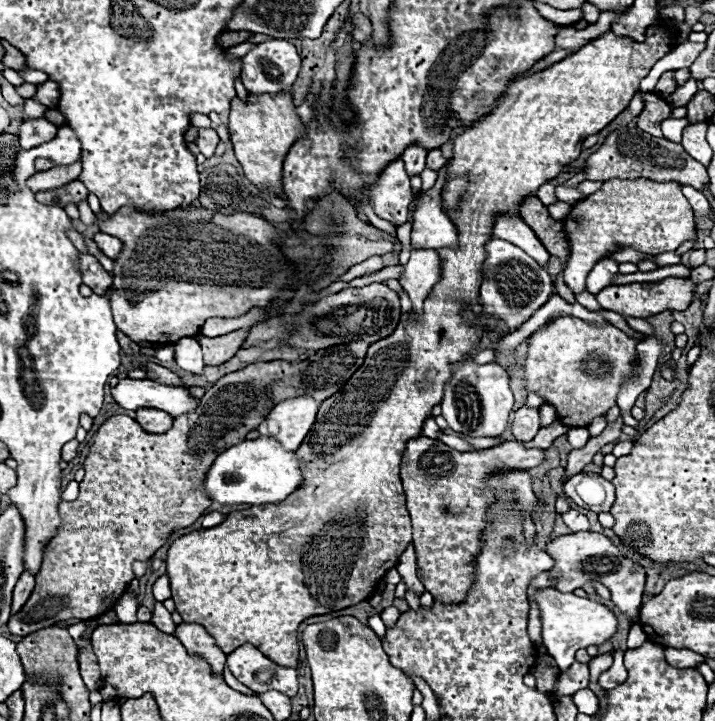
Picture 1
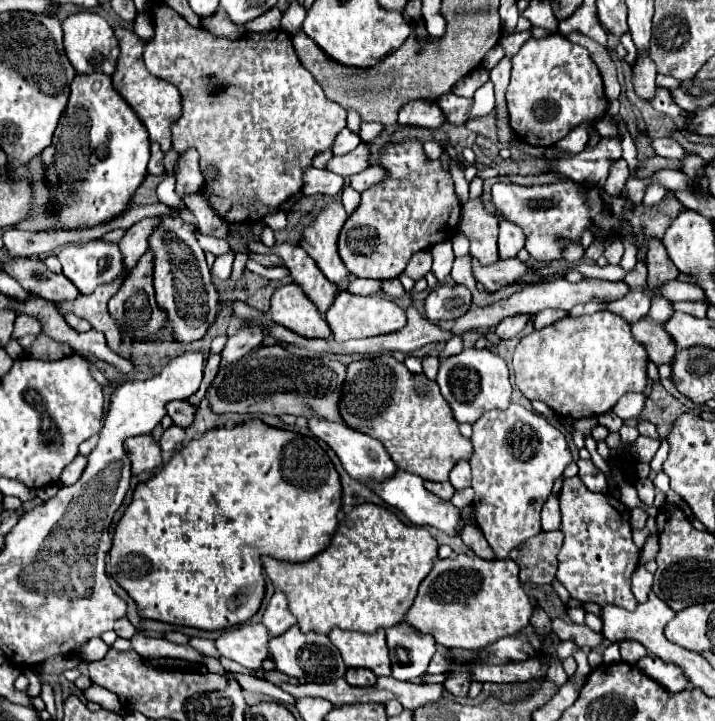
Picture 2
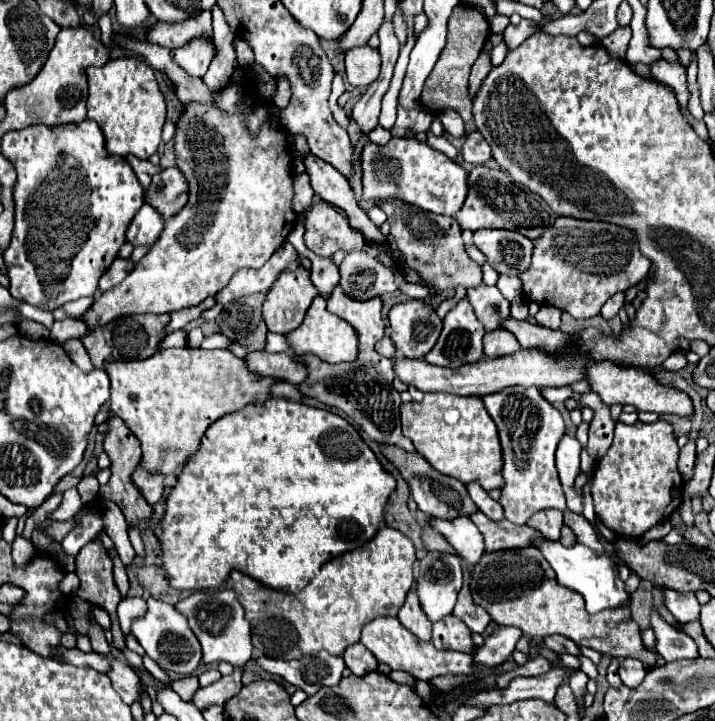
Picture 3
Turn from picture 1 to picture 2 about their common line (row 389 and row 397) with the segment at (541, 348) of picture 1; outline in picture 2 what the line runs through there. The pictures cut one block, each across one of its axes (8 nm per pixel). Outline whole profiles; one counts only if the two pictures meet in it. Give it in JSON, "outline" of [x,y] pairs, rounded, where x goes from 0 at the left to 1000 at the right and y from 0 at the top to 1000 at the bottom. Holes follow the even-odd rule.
{"outline":[[[839,430],[828,438],[792,438],[758,458],[727,469],[716,508],[722,535],[738,555],[755,555],[789,580],[839,577],[859,566],[867,549],[901,544],[906,488],[890,474],[881,449],[853,433]]]}

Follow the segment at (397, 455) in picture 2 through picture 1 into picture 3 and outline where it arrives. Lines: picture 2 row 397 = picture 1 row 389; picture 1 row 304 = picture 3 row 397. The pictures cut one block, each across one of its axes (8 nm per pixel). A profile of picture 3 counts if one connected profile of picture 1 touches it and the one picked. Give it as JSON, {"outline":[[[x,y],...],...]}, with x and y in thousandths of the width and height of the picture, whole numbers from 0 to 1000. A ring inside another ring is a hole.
{"outline":[[[593,546],[590,558],[562,560],[562,602],[571,605],[582,621],[613,655],[641,663],[646,671],[669,669],[680,682],[705,674],[702,671],[702,621],[691,583],[683,577],[674,552],[669,549],[632,549],[632,546]]]}

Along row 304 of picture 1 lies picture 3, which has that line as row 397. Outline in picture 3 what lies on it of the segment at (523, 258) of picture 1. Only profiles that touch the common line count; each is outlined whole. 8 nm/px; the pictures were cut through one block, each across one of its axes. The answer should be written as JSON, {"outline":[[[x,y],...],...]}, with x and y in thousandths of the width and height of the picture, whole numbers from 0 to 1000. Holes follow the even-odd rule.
{"outline":[[[708,538],[674,555],[697,591],[702,616],[705,677],[697,699],[705,705],[705,718],[719,727],[736,727],[736,721],[755,707],[778,705],[789,710],[792,691],[775,644],[778,619],[792,596],[783,571],[755,549],[752,538]]]}

